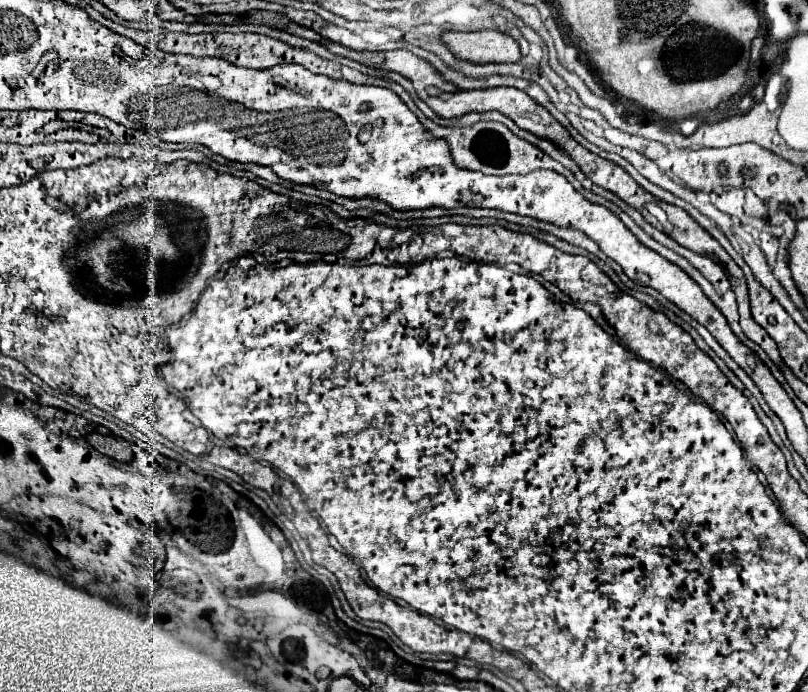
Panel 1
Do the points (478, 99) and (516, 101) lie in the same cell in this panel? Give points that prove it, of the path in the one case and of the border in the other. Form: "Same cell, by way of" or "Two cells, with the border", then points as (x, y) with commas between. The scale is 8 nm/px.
Same cell, by way of (511, 94)

